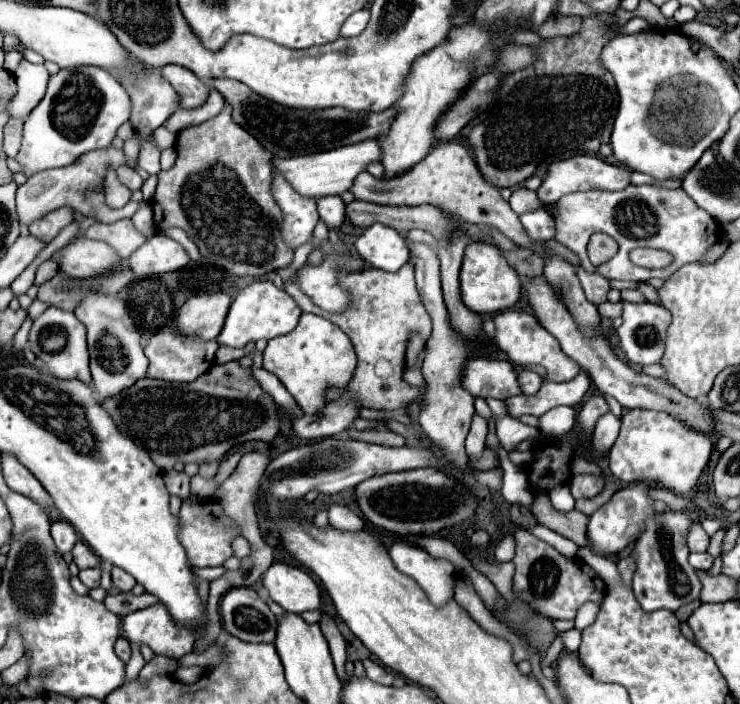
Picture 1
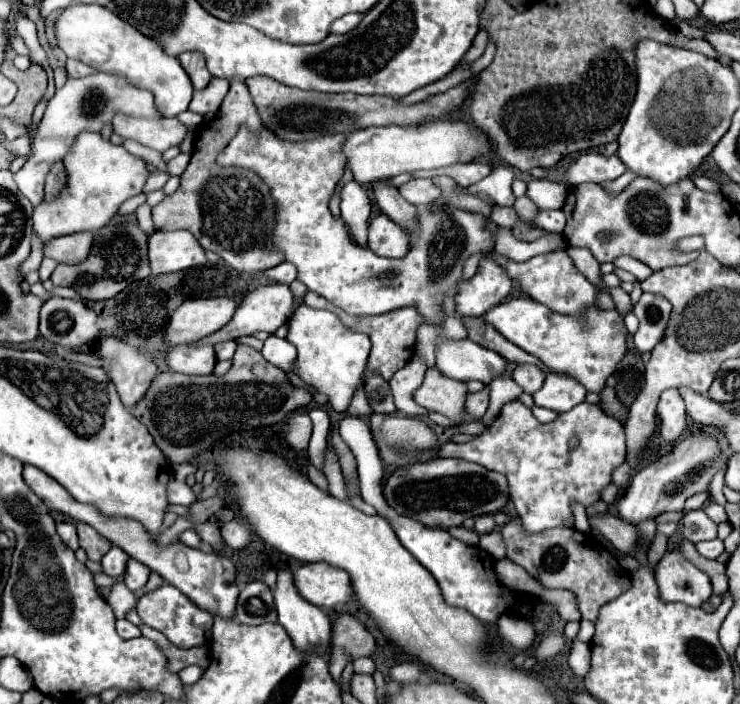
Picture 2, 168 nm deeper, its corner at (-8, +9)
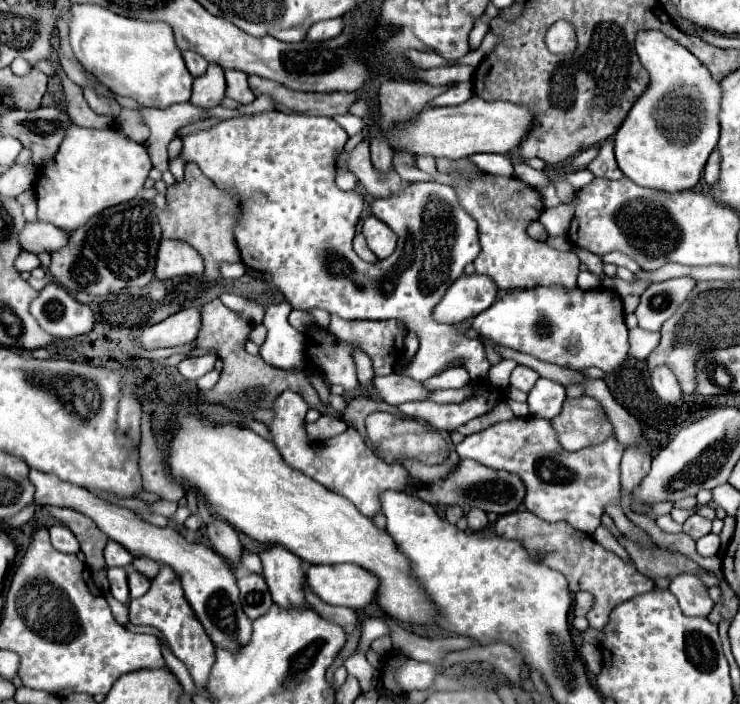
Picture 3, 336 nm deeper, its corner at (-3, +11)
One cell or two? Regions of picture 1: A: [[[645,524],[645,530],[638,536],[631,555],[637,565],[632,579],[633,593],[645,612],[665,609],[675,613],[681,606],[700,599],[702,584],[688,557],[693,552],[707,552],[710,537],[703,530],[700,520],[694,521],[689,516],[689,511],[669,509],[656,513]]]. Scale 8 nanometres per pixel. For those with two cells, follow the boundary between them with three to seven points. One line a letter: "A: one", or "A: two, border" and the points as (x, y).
A: two, border (693, 520), (685, 537), (686, 546), (690, 552)

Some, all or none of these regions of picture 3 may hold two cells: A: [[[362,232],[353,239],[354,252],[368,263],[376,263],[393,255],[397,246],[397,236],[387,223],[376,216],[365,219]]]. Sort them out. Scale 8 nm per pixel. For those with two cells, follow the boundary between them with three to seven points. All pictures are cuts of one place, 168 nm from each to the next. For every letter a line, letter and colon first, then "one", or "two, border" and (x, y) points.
A: two, border (361, 232), (368, 248), (378, 260)

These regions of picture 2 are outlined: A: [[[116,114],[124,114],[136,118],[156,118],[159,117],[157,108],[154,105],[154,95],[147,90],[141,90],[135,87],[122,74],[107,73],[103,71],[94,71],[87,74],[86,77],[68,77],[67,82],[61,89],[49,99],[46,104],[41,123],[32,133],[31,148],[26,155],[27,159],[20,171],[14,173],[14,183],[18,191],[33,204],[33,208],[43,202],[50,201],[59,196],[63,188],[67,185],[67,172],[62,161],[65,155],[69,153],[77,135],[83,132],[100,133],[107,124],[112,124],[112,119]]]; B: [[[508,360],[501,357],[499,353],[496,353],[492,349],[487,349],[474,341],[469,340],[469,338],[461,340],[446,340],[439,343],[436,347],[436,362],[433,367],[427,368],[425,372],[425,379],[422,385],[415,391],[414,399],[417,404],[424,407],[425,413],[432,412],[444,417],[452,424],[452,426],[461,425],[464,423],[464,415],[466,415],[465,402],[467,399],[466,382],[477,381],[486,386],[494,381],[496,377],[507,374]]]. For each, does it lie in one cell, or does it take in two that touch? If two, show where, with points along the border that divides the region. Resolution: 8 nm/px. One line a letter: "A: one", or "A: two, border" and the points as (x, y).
A: two, border (61, 162), (55, 162), (46, 174), (43, 188), (44, 199)
B: two, border (433, 366), (442, 374), (465, 382)

